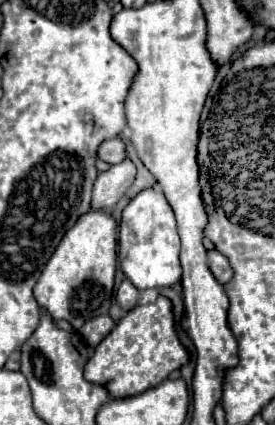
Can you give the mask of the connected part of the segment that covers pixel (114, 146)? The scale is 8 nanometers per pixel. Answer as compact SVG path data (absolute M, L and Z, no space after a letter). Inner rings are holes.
M116 137L116 139L110 139L110 141L104 141L98 149L98 159L106 161L106 163L120 163L122 159L126 159L128 151L126 151L126 143Z

